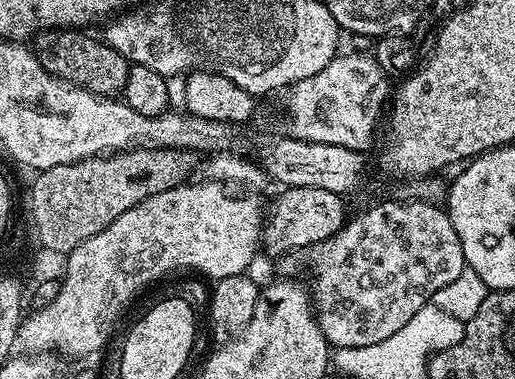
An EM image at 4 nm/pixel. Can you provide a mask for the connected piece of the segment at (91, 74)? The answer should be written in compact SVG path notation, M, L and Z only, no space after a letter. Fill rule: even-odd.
M70 27L41 29L33 37L32 49L48 73L53 73L88 92L95 92L96 95L123 93L130 63L103 39L94 39L85 34L81 29Z

